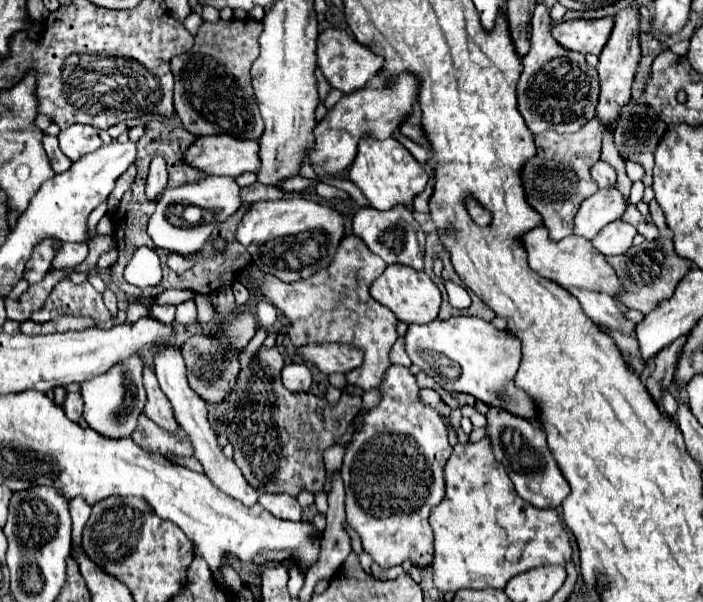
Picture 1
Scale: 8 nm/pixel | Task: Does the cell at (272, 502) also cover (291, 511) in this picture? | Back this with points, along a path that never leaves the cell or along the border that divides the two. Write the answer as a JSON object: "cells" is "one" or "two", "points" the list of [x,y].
{"cells":"one","points":[[282,505]]}

